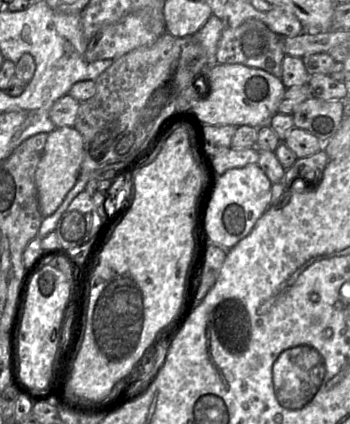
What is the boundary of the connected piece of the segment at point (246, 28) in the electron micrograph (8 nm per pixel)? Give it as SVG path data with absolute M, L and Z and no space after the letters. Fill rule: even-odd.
M248 19L238 27L225 27L218 42L215 61L219 64L242 64L262 69L281 79L284 52L281 37L256 19Z

